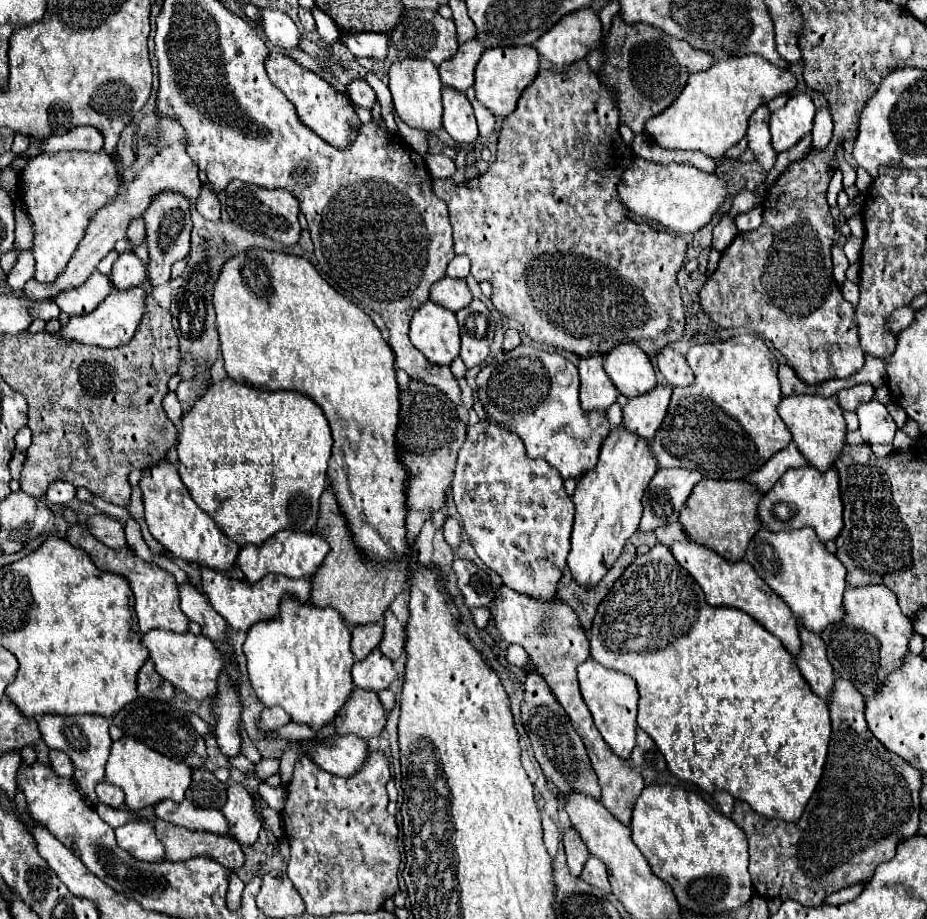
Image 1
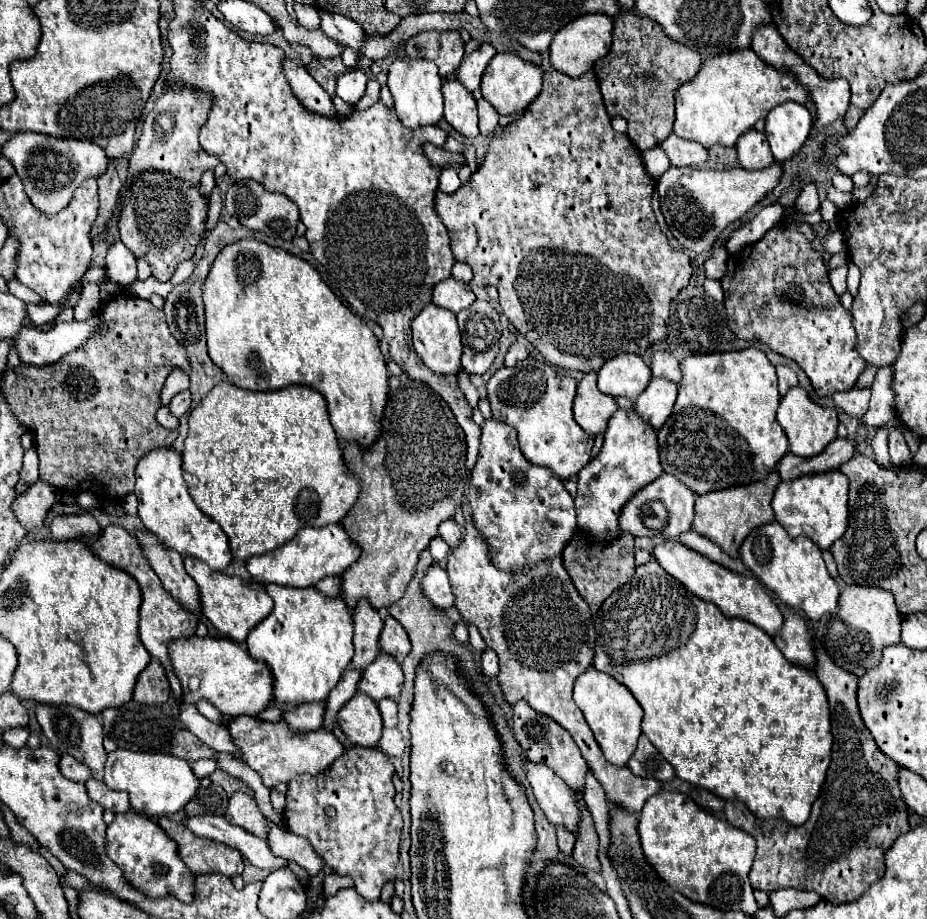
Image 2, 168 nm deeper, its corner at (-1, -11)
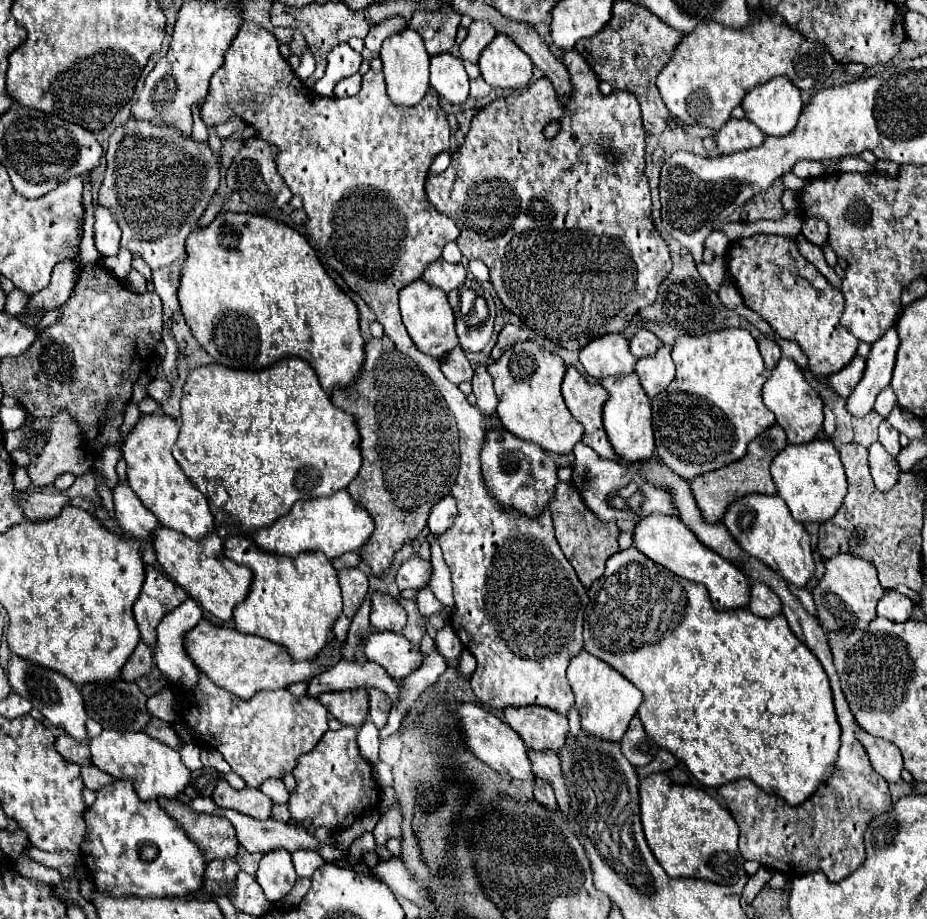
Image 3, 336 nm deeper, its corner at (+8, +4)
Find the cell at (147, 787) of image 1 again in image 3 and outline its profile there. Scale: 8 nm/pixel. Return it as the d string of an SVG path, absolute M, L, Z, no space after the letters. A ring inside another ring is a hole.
M109 729L103 731L99 737L91 739L89 749L95 767L113 775L115 779L131 777L135 783L135 791L143 801L159 797L177 797L187 787L191 777L191 771L183 765L179 751L171 749L169 745L157 739L151 739L145 733L135 733L135 731L119 733L115 729Z

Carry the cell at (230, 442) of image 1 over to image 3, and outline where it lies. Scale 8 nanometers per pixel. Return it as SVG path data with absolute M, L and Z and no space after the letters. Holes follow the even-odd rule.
M287 357L261 371L239 371L211 363L187 377L181 399L181 433L173 445L173 457L208 499L219 529L253 533L287 515L295 501L327 497L345 489L361 467L359 441L355 417L331 403L305 359Z

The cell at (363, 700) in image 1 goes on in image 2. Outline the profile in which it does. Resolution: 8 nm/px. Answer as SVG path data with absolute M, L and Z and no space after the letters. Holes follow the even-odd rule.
M354 694L338 712L338 726L352 746L378 746L382 718L378 704L364 694Z

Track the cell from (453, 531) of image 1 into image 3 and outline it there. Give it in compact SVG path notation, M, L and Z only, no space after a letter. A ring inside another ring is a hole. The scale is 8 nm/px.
M445 495L431 511L429 515L429 529L433 535L441 535L443 531L447 531L453 521L457 517L457 505L455 505L455 499L453 495Z

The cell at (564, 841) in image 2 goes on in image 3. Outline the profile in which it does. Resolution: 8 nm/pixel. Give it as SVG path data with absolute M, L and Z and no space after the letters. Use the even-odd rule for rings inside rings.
M535 779L535 783L533 783L533 795L535 795L535 799L537 799L541 805L545 805L545 807L549 807L549 809L557 809L557 807L555 807L555 805L557 805L555 795L551 793L551 785L547 785L547 781Z

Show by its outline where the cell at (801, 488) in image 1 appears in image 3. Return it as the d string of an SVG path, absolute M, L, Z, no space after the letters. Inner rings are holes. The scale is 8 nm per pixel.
M817 437L811 443L787 445L771 463L771 475L779 497L787 503L791 515L799 523L831 519L847 495L847 479L839 459L839 451L827 437Z

